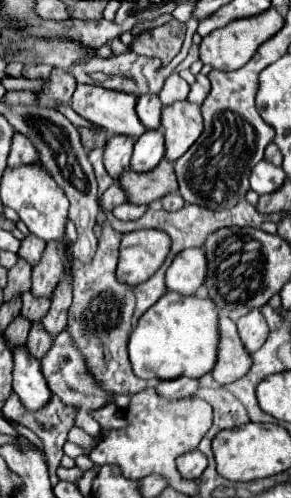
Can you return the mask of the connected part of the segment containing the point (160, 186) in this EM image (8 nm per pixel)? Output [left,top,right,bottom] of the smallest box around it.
[118,160,178,204]

